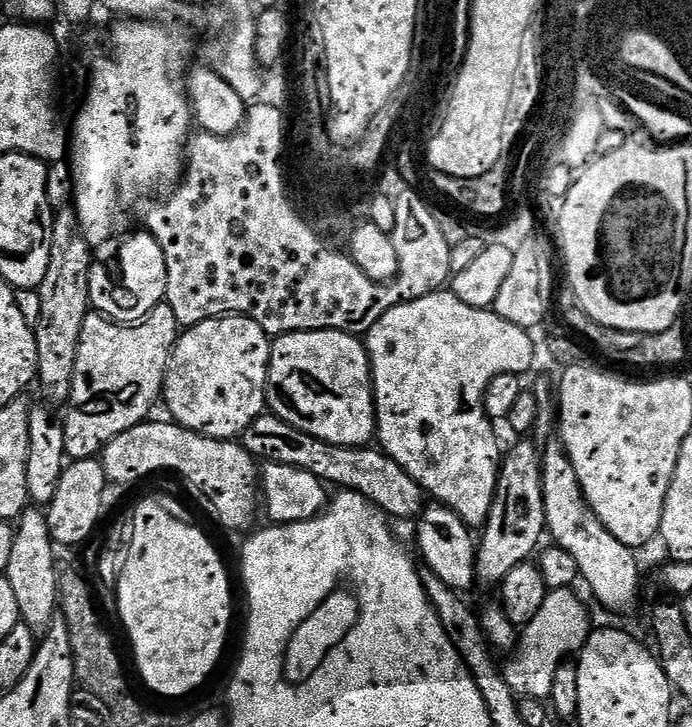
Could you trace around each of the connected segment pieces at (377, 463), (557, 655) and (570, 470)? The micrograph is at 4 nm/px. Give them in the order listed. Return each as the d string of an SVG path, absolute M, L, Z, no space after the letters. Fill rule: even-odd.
M271 414L257 418L244 431L242 443L244 449L257 458L265 456L265 461L274 464L298 466L312 472L325 485L337 484L337 489L361 492L389 517L397 516L400 520L415 521L426 507L426 493L422 485L379 447L351 448L341 444L328 444L322 438L314 438L314 434L306 434L306 430L298 430L298 426L290 426L290 422Z
M554 588L544 599L542 610L522 628L522 647L515 653L509 664L503 665L508 685L516 691L517 697L544 700L551 697L556 677L571 654L579 653L588 637L594 631L592 620L584 609L584 604L575 596L572 588ZM524 644L524 649L523 648ZM521 651L521 652L520 652ZM520 652L520 653L519 653Z
M559 443L552 444L542 452L544 462L544 505L548 515L547 531L553 536L555 547L565 548L572 555L580 566L580 574L583 583L588 583L592 587L592 592L596 595L596 600L604 608L609 608L612 612L628 612L636 604L636 599L640 596L640 564L636 561L637 553L618 542L614 534L606 528L600 521L598 514L588 504L584 496L584 490L580 485L578 474L572 465L572 459Z

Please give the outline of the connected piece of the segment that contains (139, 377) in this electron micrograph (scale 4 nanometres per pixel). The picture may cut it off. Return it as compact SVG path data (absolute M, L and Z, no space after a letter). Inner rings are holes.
M166 302L145 316L139 324L117 324L92 310L85 319L78 346L79 363L74 366L72 393L68 420L63 421L66 450L73 457L91 460L103 453L104 447L118 434L145 423L164 391L164 379L168 373L167 357L172 355L182 331L182 321ZM92 352L121 352L128 356L120 372L104 373L100 360L88 360Z

